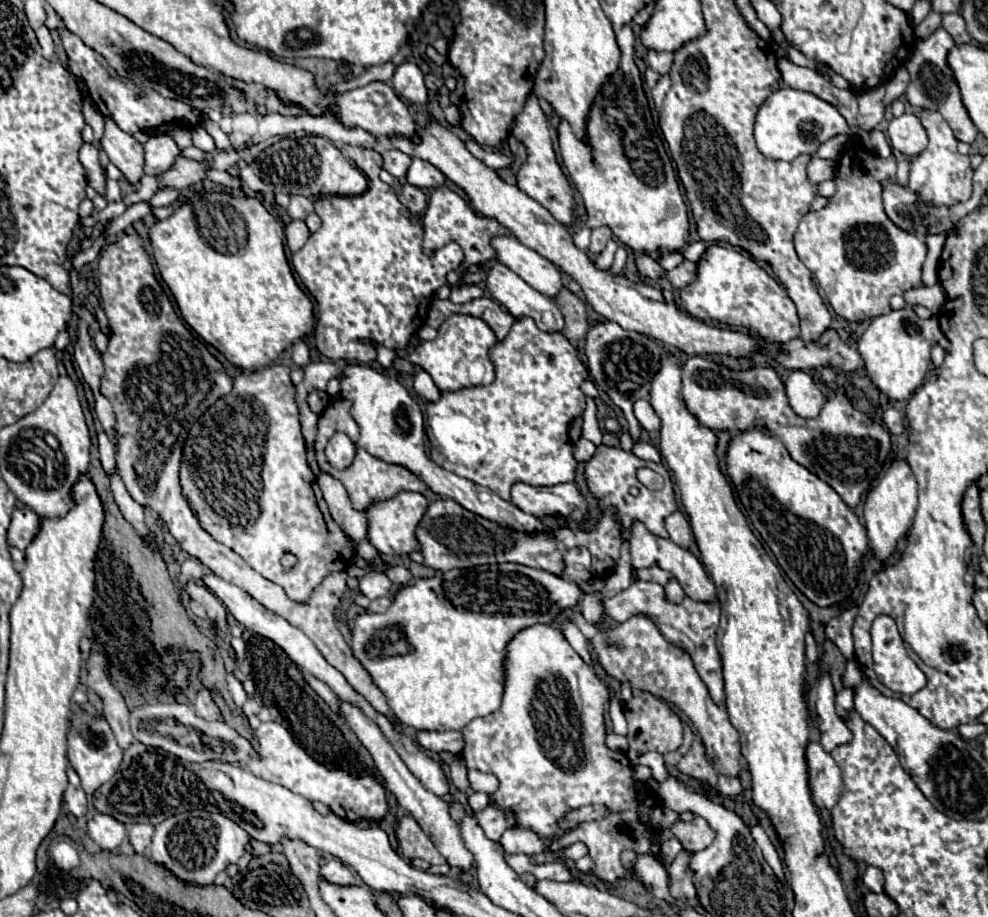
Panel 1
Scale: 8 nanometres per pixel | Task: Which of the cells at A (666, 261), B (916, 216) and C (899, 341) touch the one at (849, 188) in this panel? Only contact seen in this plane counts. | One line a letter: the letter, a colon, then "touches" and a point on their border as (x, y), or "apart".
A: apart
B: touches (889, 217)
C: touches (879, 315)

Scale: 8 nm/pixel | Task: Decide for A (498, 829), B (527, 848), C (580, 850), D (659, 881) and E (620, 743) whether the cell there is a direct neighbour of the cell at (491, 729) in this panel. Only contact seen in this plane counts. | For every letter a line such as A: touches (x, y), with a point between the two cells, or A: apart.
A: touches (501, 809)
B: touches (533, 833)
C: touches (581, 843)
D: touches (637, 874)
E: touches (612, 749)

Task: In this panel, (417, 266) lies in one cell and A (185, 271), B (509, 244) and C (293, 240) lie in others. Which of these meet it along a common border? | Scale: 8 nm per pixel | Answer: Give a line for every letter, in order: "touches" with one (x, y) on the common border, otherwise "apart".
A: touches (304, 289)
B: apart
C: touches (302, 245)

